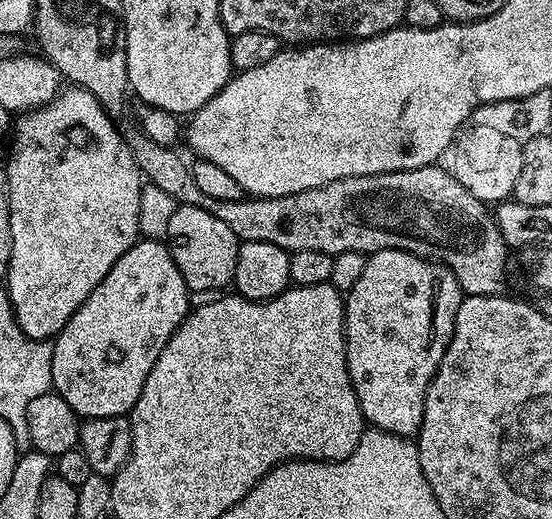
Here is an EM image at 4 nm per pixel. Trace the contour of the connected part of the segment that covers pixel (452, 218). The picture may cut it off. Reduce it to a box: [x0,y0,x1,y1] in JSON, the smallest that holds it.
[208,165,511,295]

